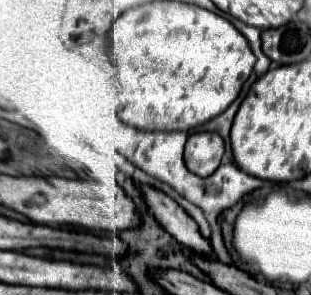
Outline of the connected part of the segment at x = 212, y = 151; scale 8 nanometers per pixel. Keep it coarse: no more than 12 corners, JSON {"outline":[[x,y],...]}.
{"outline":[[192,133],[184,163],[200,177],[218,169],[224,139],[218,133]]}

